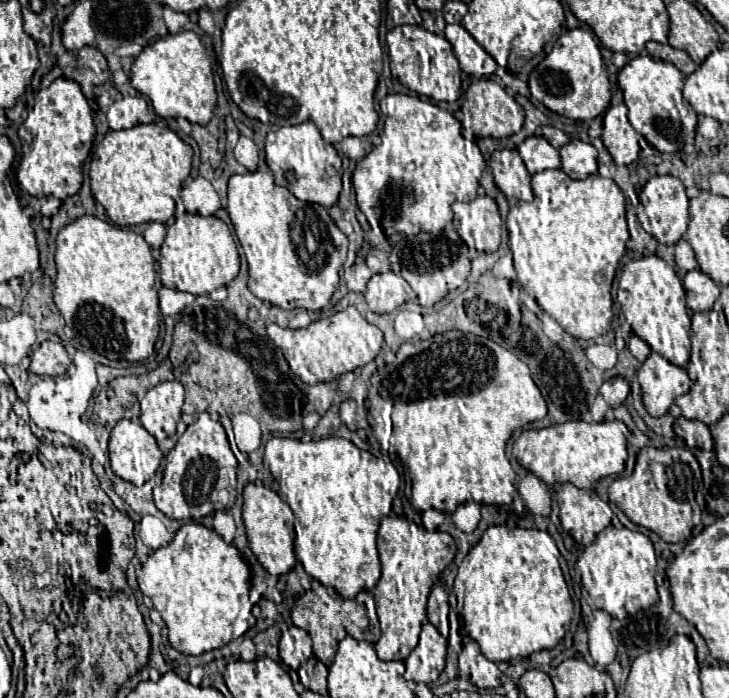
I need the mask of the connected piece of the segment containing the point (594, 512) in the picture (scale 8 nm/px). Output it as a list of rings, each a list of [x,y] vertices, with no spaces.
[[[561,484],[555,496],[561,510],[559,518],[563,530],[569,532],[581,546],[589,546],[595,536],[611,524],[613,512],[595,490],[581,490],[573,484]]]

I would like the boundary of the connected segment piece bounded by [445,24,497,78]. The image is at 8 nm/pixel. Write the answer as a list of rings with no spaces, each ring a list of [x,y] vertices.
[[[447,24],[445,38],[451,42],[459,66],[465,74],[471,76],[489,76],[497,70],[497,62],[477,44],[477,40],[461,26],[461,24]]]

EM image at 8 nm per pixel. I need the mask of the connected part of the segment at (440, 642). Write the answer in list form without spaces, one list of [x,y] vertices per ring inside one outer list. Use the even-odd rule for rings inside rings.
[[[425,624],[419,636],[419,644],[405,660],[405,676],[413,682],[435,682],[445,668],[445,654],[447,654],[447,640],[439,634],[433,624]]]

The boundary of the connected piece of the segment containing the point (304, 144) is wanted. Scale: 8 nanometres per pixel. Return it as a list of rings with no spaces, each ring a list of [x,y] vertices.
[[[313,122],[285,126],[269,132],[265,140],[265,160],[275,176],[275,182],[289,188],[291,194],[295,194],[299,200],[317,202],[325,208],[337,204],[341,192],[341,158],[331,144],[325,144]]]

